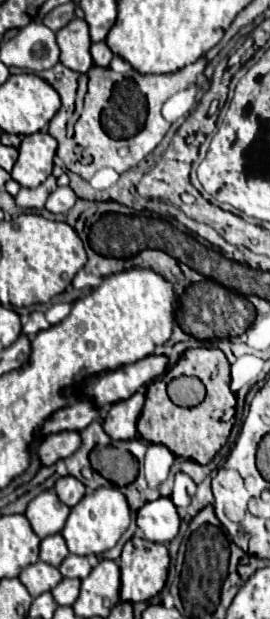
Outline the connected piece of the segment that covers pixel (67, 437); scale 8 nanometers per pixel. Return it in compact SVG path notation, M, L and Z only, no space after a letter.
M64 431L56 435L48 435L36 449L38 459L44 467L54 465L60 459L70 457L80 447L80 435L76 431Z

